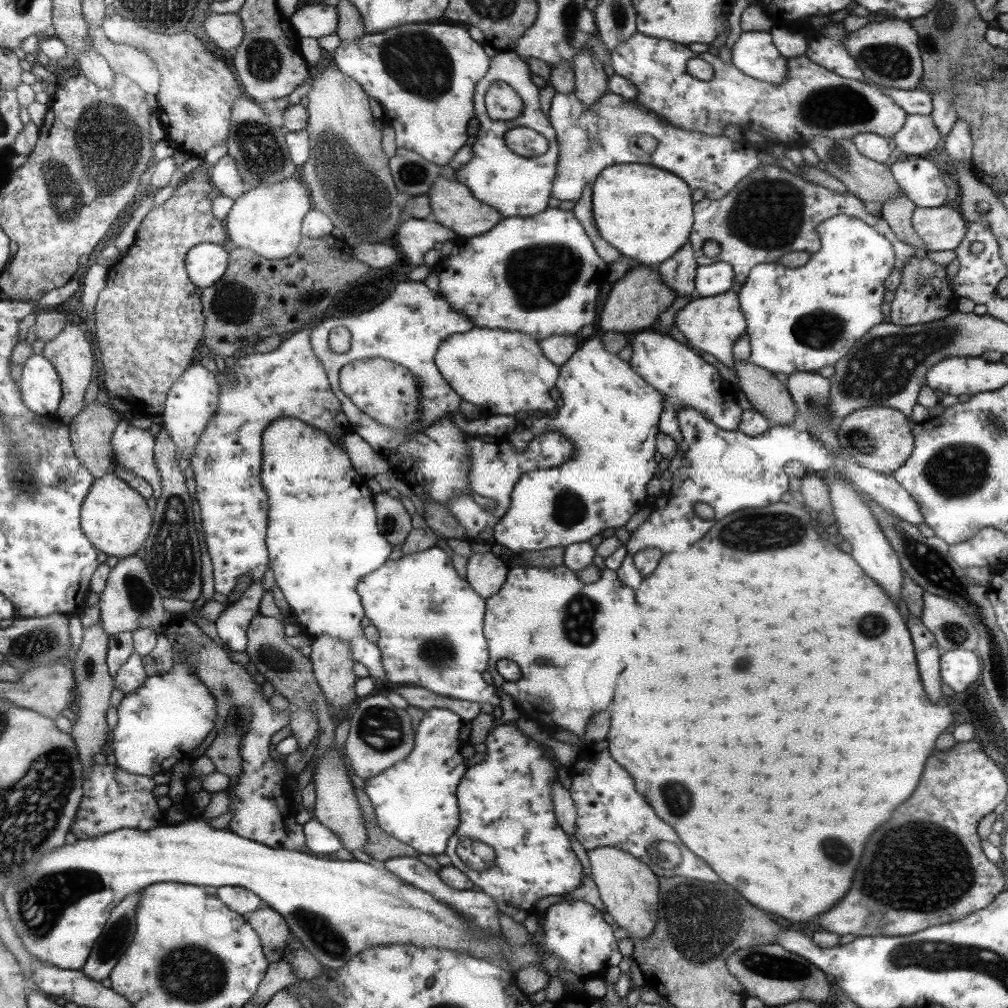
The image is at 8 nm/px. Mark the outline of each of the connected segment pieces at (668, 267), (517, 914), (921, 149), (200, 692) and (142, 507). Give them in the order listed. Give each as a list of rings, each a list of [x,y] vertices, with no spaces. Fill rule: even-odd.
[[[692,243],[680,249],[680,252],[662,262],[657,268],[661,278],[670,289],[676,291],[677,296],[696,293],[696,276],[699,264],[694,257]]]
[[[518,721],[506,722],[506,726],[498,726],[490,730],[486,738],[488,758],[482,764],[470,768],[470,774],[462,777],[462,786],[458,786],[458,802],[460,803],[460,827],[456,837],[450,839],[445,854],[451,858],[451,865],[460,870],[474,885],[479,886],[486,894],[497,901],[500,914],[512,917],[518,923],[524,922],[532,912],[536,912],[536,904],[544,896],[563,895],[578,888],[582,879],[582,864],[572,852],[570,840],[565,830],[554,818],[553,790],[558,784],[558,762],[554,762],[554,754],[538,742],[538,738],[530,738]],[[462,839],[488,844],[498,854],[496,863],[489,870],[473,871],[457,856],[456,848]]]
[[[914,114],[906,118],[905,127],[893,138],[896,150],[900,150],[908,157],[923,157],[936,148],[941,135],[933,124],[931,114]]]
[[[192,644],[184,646],[189,647],[178,654],[170,672],[149,676],[140,689],[125,694],[118,706],[120,723],[113,731],[111,746],[118,764],[130,774],[153,778],[156,774],[169,773],[176,763],[191,757],[217,722],[217,699],[194,675],[188,662],[188,657],[194,653]]]
[[[113,472],[97,478],[97,484],[84,505],[83,527],[90,540],[102,552],[123,559],[135,555],[142,548],[142,544],[149,540],[153,522],[144,497]]]

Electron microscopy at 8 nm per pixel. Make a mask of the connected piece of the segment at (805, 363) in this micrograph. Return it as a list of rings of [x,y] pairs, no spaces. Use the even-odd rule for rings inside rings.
[[[836,215],[830,222],[822,223],[820,233],[821,249],[816,253],[810,253],[810,260],[804,266],[800,266],[800,268],[788,268],[779,262],[762,263],[750,270],[749,277],[746,278],[746,282],[741,286],[738,294],[740,295],[741,310],[745,313],[745,319],[748,323],[747,336],[750,338],[751,345],[749,362],[755,366],[760,366],[773,373],[782,372],[782,374],[788,375],[798,371],[817,372],[826,366],[835,367],[842,358],[846,357],[846,354],[849,354],[849,350],[858,341],[861,341],[870,330],[882,324],[882,310],[880,310],[880,306],[884,302],[884,284],[886,280],[889,280],[890,273],[898,268],[896,248],[893,246],[893,243],[885,235],[882,235],[878,230],[870,226],[869,223],[848,215]]]

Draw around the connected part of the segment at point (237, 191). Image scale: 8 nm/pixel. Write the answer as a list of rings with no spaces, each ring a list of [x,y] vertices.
[[[224,155],[214,165],[207,165],[207,171],[210,181],[220,190],[220,194],[236,200],[245,193],[246,186],[230,155]]]

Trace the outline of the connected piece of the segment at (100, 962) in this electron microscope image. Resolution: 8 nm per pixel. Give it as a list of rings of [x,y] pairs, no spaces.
[[[144,889],[128,894],[122,904],[114,909],[105,932],[83,970],[90,978],[100,982],[111,978],[114,969],[120,964],[122,957],[125,957],[137,930],[137,910],[142,902],[142,891]]]

